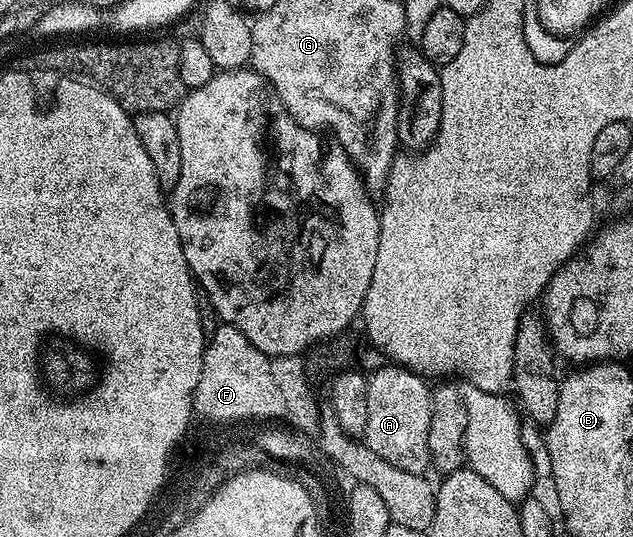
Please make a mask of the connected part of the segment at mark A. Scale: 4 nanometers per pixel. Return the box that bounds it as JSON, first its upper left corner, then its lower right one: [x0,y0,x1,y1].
[363,365,431,475]

